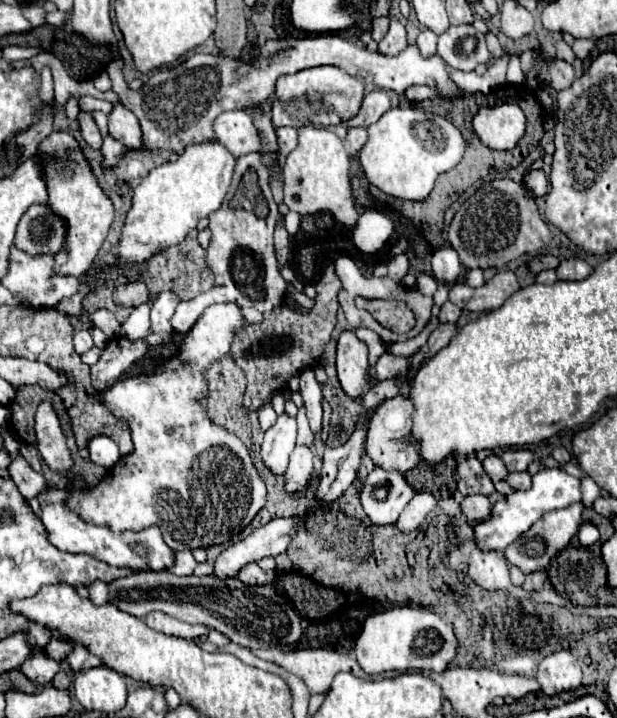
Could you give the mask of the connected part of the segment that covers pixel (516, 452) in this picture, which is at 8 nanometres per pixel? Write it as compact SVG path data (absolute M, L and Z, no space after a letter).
M506 449L502 453L502 461L506 463L508 471L526 471L532 463L532 451L530 449Z

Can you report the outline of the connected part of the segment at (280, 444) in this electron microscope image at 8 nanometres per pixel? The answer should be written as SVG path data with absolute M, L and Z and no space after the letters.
M280 415L276 425L264 433L260 459L272 475L282 475L288 467L288 457L296 445L296 419Z

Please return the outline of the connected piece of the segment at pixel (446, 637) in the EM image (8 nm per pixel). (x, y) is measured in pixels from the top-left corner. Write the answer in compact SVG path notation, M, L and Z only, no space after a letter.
M396 607L381 613L374 613L364 621L362 633L354 645L358 665L368 675L378 675L384 671L412 671L428 669L434 673L444 673L450 661L456 657L458 641L452 625L442 621L436 613L426 609Z

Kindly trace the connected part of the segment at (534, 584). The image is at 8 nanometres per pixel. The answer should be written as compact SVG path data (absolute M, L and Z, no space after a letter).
M534 571L534 573L526 575L522 589L524 591L540 591L544 587L544 581L546 581L546 571Z

